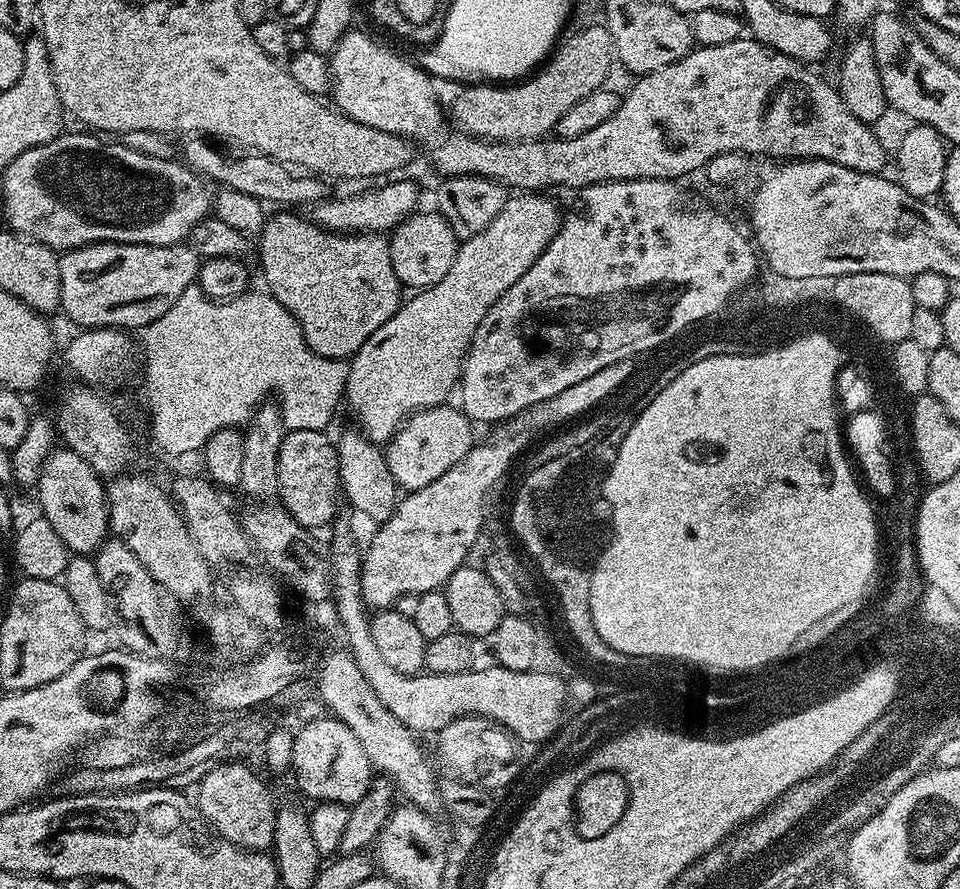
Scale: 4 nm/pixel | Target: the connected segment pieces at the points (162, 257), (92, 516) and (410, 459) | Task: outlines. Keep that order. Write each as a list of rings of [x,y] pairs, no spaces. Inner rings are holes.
[[[187,243],[170,246],[153,244],[91,244],[85,248],[75,248],[60,256],[62,274],[62,294],[60,308],[80,330],[114,328],[123,330],[143,330],[150,322],[162,318],[166,310],[182,294],[182,290],[197,283],[202,258]]]
[[[60,446],[49,454],[34,492],[40,495],[43,519],[48,520],[54,530],[58,530],[58,538],[62,538],[69,553],[92,556],[109,539],[105,481],[82,458],[78,458],[78,454],[74,454],[71,448]]]
[[[442,403],[436,408],[423,408],[421,412],[412,413],[383,449],[386,466],[390,466],[390,474],[394,474],[397,489],[410,493],[422,490],[422,486],[430,486],[430,482],[434,482],[434,478],[442,478],[450,466],[462,462],[474,446],[473,421],[459,407],[448,407],[447,403]]]

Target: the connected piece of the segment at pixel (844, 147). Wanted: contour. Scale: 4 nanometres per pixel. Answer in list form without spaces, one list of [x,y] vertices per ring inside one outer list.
[[[356,31],[345,32],[330,53],[330,96],[336,99],[335,107],[360,124],[403,136],[416,146],[421,144],[444,178],[485,176],[509,189],[532,194],[537,190],[552,190],[548,188],[579,190],[607,180],[679,181],[680,176],[688,176],[699,168],[701,171],[715,156],[727,152],[749,157],[780,156],[776,158],[784,162],[793,158],[829,160],[850,170],[877,174],[885,171],[884,163],[890,160],[889,153],[888,156],[884,153],[883,142],[872,133],[873,129],[846,110],[846,102],[842,102],[839,91],[833,85],[831,88],[816,70],[751,38],[726,42],[726,46],[693,47],[678,62],[639,77],[635,81],[637,84],[628,93],[623,93],[618,110],[614,110],[602,126],[594,126],[594,130],[579,138],[541,138],[502,144],[498,140],[481,140],[478,136],[454,130],[446,119],[445,109],[444,112],[440,109],[440,100],[432,85],[435,84],[433,77],[419,63],[412,61],[411,64],[386,45]]]

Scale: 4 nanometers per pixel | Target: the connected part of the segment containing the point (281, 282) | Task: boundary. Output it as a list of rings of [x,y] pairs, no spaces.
[[[280,210],[277,216],[269,215],[264,228],[258,233],[260,240],[260,268],[264,271],[267,291],[302,326],[306,342],[319,356],[331,360],[348,360],[356,351],[400,308],[402,285],[394,274],[394,262],[390,262],[388,240],[375,232],[345,234],[320,227],[311,219],[295,216],[295,211]]]

